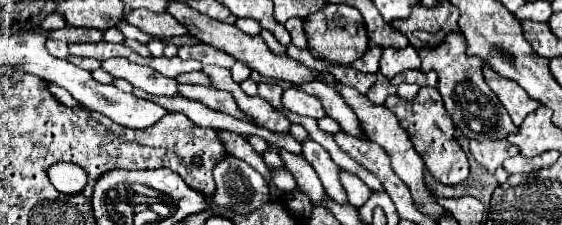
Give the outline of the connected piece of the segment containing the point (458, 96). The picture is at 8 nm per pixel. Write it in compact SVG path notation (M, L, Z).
M449 34L443 44L429 50L419 50L421 70L433 70L439 76L437 90L443 96L445 108L451 114L455 126L469 140L505 140L509 134L515 134L519 128L511 122L505 108L499 104L499 98L485 84L481 74L481 60L467 54L467 44L461 34Z

